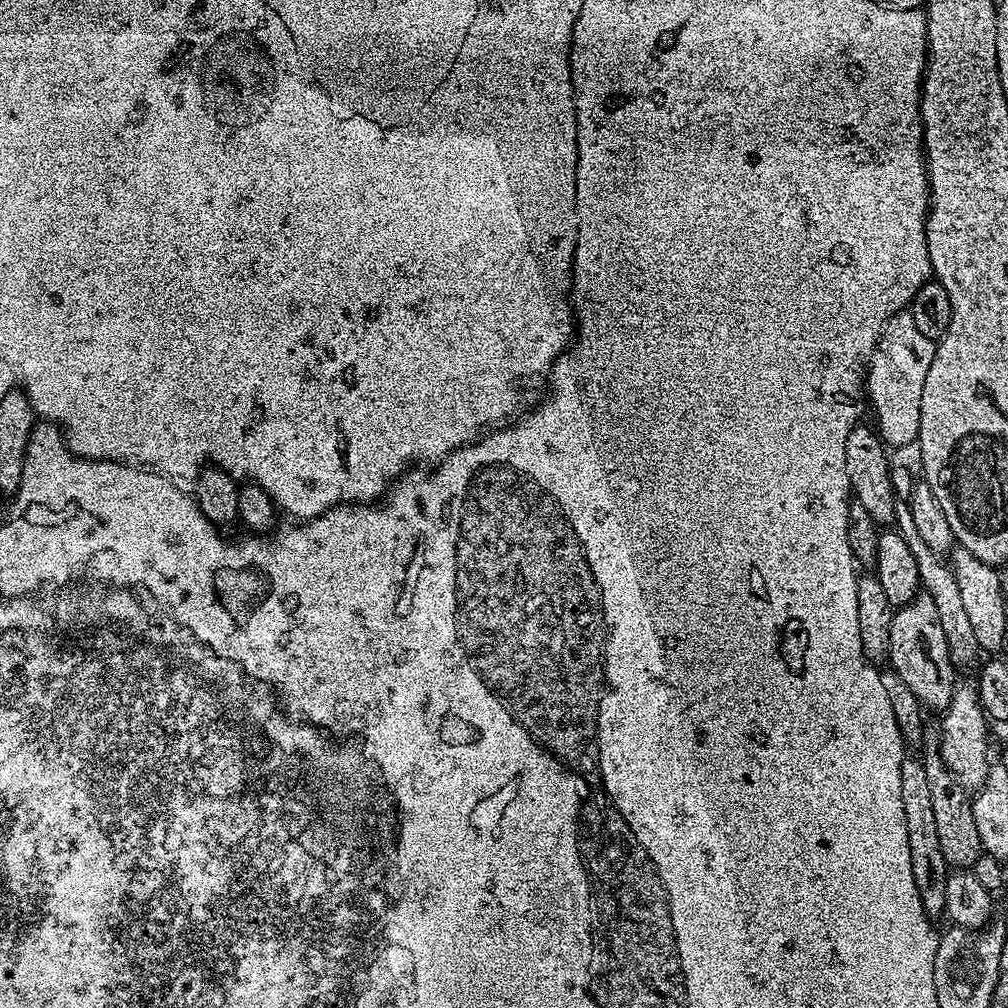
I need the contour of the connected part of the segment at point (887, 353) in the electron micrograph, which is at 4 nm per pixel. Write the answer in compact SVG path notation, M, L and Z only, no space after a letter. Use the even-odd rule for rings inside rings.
M911 311L897 312L888 319L888 323L880 332L880 341L872 351L872 359L866 365L866 396L870 408L876 411L875 431L885 445L900 448L903 444L917 443L920 435L920 415L922 414L922 386L926 382L926 374L930 371L930 362L934 362L937 341L928 340L926 334L918 330Z

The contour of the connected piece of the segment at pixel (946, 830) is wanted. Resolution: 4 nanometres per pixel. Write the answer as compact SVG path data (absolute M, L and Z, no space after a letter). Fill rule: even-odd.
M925 727L922 741L922 759L926 766L926 778L930 782L930 794L938 830L938 842L942 845L942 858L946 858L949 869L970 870L984 852L982 838L978 838L978 826L974 826L974 814L969 793L944 767L940 757L940 728Z

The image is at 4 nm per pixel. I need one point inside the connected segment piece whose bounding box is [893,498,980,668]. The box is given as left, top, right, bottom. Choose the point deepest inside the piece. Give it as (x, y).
(937, 579)

